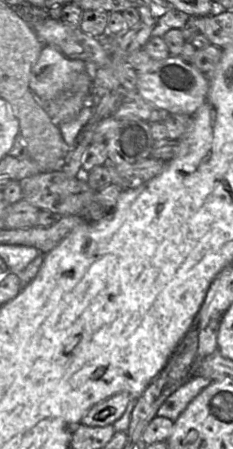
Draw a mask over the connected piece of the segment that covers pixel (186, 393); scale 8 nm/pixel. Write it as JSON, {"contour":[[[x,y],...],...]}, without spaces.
{"contour":[[[199,375],[193,376],[164,401],[157,416],[167,417],[175,422],[188,404],[211,382],[212,380]]]}

